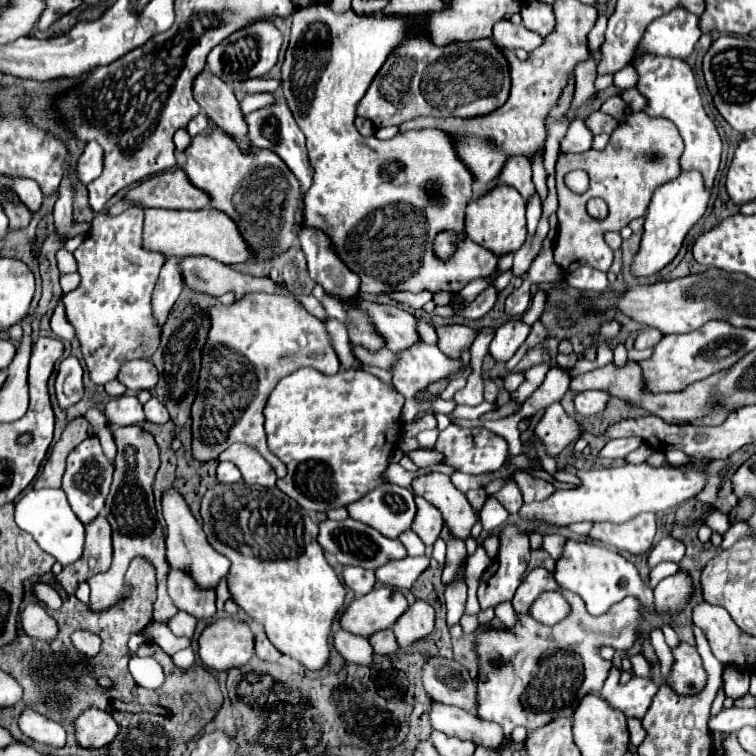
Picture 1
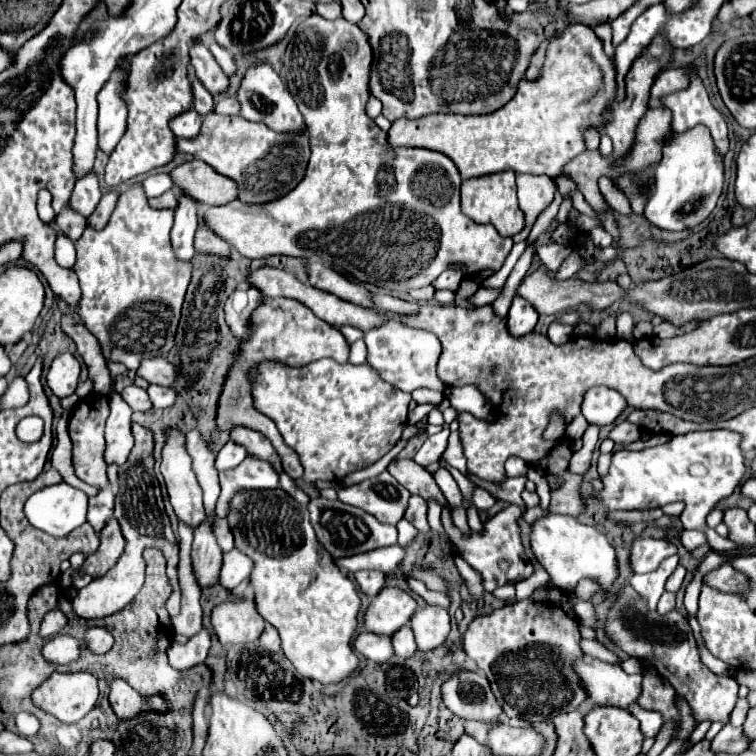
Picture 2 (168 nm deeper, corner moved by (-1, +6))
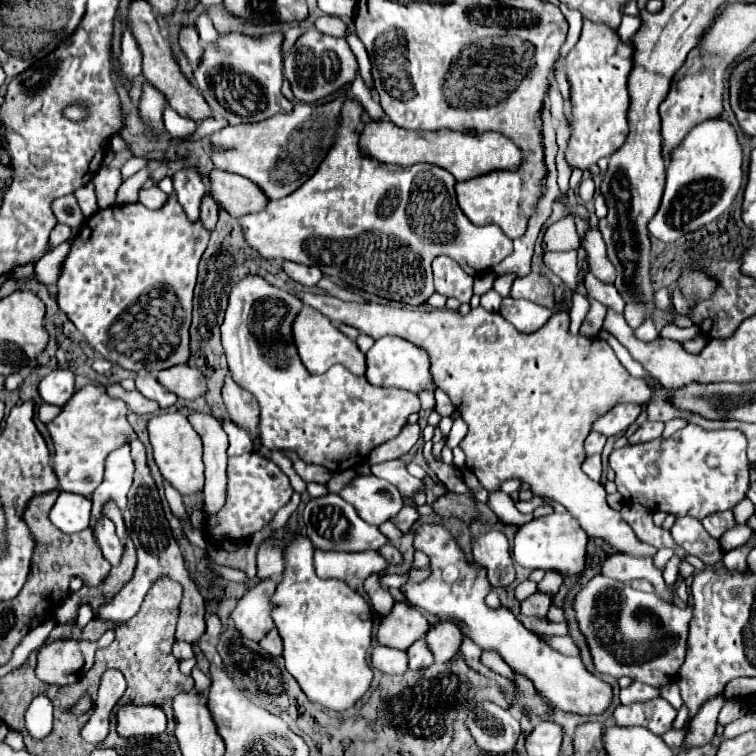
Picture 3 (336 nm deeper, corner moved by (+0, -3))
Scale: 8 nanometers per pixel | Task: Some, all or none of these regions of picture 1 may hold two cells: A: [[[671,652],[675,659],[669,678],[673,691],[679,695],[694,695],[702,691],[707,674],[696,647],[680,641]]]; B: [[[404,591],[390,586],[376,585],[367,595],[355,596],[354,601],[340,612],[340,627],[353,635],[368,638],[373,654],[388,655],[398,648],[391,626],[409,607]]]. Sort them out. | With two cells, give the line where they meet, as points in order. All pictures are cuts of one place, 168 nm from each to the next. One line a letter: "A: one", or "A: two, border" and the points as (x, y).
A: one
B: two, border (390, 628), (384, 627), (366, 637)

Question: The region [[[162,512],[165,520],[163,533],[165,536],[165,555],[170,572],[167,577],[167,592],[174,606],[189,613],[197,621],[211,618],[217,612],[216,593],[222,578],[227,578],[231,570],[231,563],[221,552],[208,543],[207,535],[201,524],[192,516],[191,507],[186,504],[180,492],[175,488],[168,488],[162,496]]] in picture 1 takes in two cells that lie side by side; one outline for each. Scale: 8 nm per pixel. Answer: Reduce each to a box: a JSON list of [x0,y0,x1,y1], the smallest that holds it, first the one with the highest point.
[[162,488,231,590],[167,570,217,621]]

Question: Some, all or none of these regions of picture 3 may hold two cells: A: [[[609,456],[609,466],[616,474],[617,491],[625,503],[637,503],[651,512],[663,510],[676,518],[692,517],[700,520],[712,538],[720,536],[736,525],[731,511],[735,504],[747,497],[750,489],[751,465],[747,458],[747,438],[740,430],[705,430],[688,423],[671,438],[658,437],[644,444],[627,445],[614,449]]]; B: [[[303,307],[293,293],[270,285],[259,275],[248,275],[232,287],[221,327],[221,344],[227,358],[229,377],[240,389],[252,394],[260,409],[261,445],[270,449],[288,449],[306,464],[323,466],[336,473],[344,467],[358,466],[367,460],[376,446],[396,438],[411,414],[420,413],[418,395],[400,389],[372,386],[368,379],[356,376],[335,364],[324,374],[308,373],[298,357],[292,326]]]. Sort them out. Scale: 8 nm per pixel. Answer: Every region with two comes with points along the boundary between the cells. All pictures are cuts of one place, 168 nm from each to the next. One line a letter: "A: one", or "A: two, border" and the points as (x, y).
A: two, border (730, 511), (728, 509), (716, 511), (700, 520)
B: one

